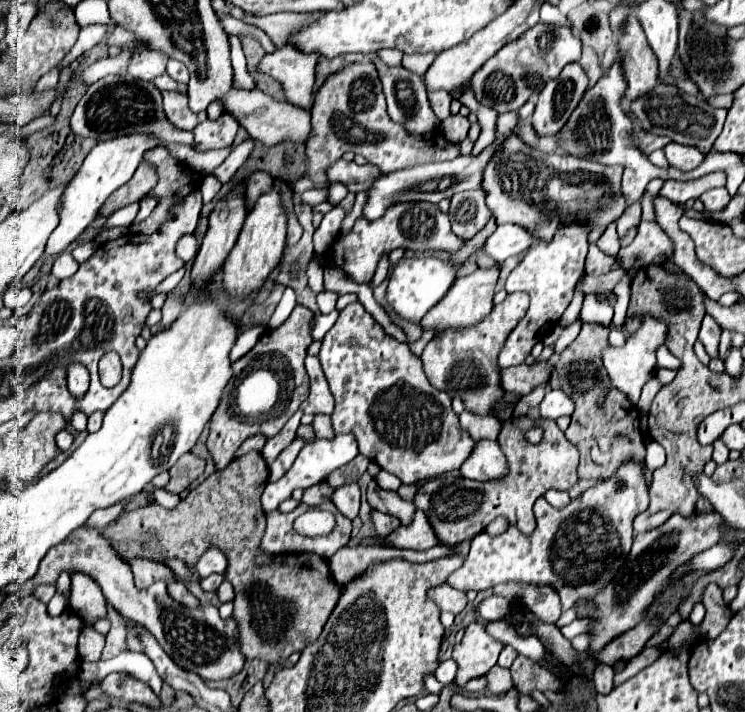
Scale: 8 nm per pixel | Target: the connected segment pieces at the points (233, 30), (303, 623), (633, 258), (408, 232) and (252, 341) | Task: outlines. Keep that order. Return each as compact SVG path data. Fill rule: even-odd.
M222 15L219 16L219 19L228 34L237 36L240 36L242 34L250 34L254 38L256 37L257 39L259 39L260 43L263 45L263 48L267 53L272 53L275 51L275 45L273 44L273 42L271 42L267 34L265 34L265 32L263 32L261 29L252 25L248 25L232 16Z
M251 450L245 456L231 460L231 464L223 470L213 472L205 482L189 492L173 510L163 508L157 502L149 502L145 506L133 508L129 512L121 512L113 522L103 528L103 536L111 542L117 554L131 562L135 558L143 560L169 560L179 558L185 564L195 564L205 550L219 548L227 556L225 580L229 580L235 588L235 610L233 616L239 620L241 630L241 648L245 658L261 658L269 666L283 664L293 652L303 652L309 644L313 644L323 632L325 622L335 610L343 586L333 580L329 560L313 554L313 552L289 552L289 554L271 554L265 564L257 564L257 556L263 554L261 538L265 534L265 512L261 508L261 492L267 484L269 468L261 456L261 452Z
M641 220L637 228L639 232L635 240L627 248L621 248L617 254L617 260L621 266L629 270L637 260L643 266L651 266L673 258L673 240L665 234L659 222Z
M401 202L391 204L385 214L377 220L365 220L357 218L353 228L345 234L339 234L331 248L325 252L325 258L329 258L329 264L337 264L339 270L343 270L349 278L353 278L357 284L371 282L377 262L383 252L391 252L399 246L413 248L413 250L447 250L457 252L467 244L467 240L453 234L447 214L443 214L435 204L431 202Z
M253 326L253 328L241 332L239 338L237 338L237 342L235 342L233 348L231 348L231 354L229 354L229 356L231 356L231 362L235 362L235 360L239 360L243 354L247 354L247 352L257 344L257 340L263 336L263 332L265 332L265 328L261 328L261 326Z

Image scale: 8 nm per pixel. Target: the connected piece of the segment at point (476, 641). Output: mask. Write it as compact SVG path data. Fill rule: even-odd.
M471 622L461 644L453 648L453 660L459 666L455 682L463 686L467 680L487 674L495 666L501 648L503 644L491 638L481 622Z

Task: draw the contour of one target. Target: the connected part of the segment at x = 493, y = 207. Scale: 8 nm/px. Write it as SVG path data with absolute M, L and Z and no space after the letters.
M511 136L505 144L499 156L495 156L495 160L491 160L491 164L487 164L485 168L485 176L483 176L483 188L487 190L487 206L491 210L491 214L495 216L497 224L517 224L527 228L527 232L531 232L531 236L541 242L551 242L551 238L555 236L555 232L561 226L569 226L569 224L581 224L589 230L601 226L605 228L605 200L617 200L617 206L623 206L623 194L619 190L615 190L613 184L621 184L621 174L623 168L619 166L603 166L603 164L595 164L589 160L579 160L575 156L563 156L557 152L539 152L529 148L523 140Z

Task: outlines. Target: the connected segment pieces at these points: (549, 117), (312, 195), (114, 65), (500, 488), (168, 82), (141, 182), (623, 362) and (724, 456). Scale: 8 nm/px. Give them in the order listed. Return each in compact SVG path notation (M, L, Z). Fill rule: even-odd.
M573 62L567 64L559 78L549 80L539 92L539 100L533 112L533 128L539 136L555 136L559 128L567 122L567 116L573 112L575 104L581 100L589 76L585 70Z
M329 187L326 190L323 189L311 189L305 191L301 195L301 200L304 204L313 207L327 200L329 194Z
M123 48L123 52L117 56L117 58L105 58L105 60L97 60L95 64L91 64L87 70L81 72L81 80L85 84L93 84L95 80L107 76L107 74L117 74L117 72L123 72L127 70L127 64L129 64L129 50Z
M511 416L501 424L499 442L509 468L509 472L503 478L477 482L463 476L439 476L419 486L413 504L415 508L425 512L429 524L435 530L435 536L443 544L471 540L473 536L481 534L485 526L497 516L507 518L509 524L517 526L523 534L531 534L535 530L533 502L547 490L569 490L573 484L579 482L579 450L571 442L567 442L565 434L557 428L555 420ZM529 428L543 430L543 438L539 444L527 442L525 432L529 432Z
M164 73L154 79L154 84L159 90L177 90L182 93L187 92L187 85L178 83L173 80L167 73Z
M141 162L139 168L135 170L133 178L131 178L125 186L121 186L121 188L107 200L107 204L103 204L101 216L109 216L109 214L115 212L117 208L127 206L127 204L137 202L139 198L143 198L143 196L155 186L155 178L157 178L157 176L155 176L155 168L151 168L149 164Z
M645 316L641 328L627 338L625 348L609 348L603 354L603 364L607 368L607 374L611 376L611 386L621 390L633 404L637 404L641 388L645 386L645 382L649 382L653 378L653 374L655 374L655 366L657 366L655 348L663 344L665 332L667 332L665 324L661 324L659 320L655 320L651 316Z
M717 440L715 444L713 444L713 460L717 462L717 464L725 464L727 460L729 460L729 450L727 450L727 446L721 442L721 440Z

